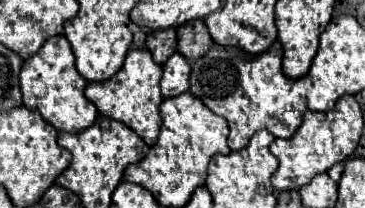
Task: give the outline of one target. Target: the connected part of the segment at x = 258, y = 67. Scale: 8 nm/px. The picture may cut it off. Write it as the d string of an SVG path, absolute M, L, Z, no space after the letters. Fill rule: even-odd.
M278 41L262 55L246 55L236 47L212 45L202 59L190 65L190 93L228 121L228 147L232 151L244 149L250 137L260 129L270 131L274 137L290 139L302 123L310 77L288 79L282 73L282 47Z

